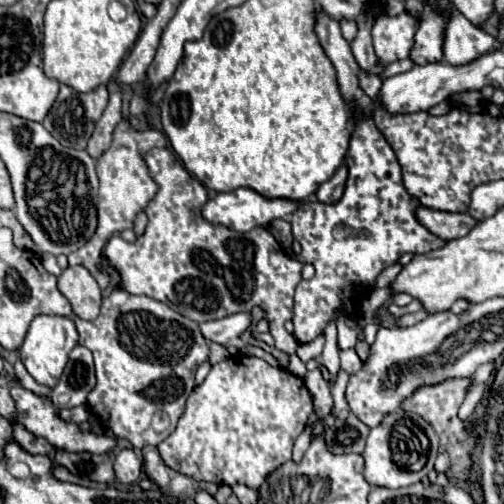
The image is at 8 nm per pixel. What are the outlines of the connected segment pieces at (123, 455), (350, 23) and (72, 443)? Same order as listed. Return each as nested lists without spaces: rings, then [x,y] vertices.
[[[121,450],[115,458],[115,478],[121,484],[133,484],[141,478],[141,462],[133,450]]]
[[[345,18],[345,20],[339,20],[339,24],[341,24],[341,32],[343,32],[345,40],[353,42],[353,40],[355,40],[355,36],[357,36],[357,22],[355,22],[355,20]]]
[[[13,386],[11,396],[13,396],[15,404],[17,404],[17,422],[21,422],[35,436],[47,438],[55,448],[67,450],[67,452],[91,452],[91,454],[107,454],[107,452],[117,450],[117,440],[115,438],[97,436],[93,432],[83,432],[75,422],[63,420],[49,398],[39,396],[39,394],[35,394],[31,390],[25,390],[21,386]]]

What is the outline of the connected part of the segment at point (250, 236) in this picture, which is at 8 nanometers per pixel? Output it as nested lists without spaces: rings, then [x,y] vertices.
[[[151,148],[143,156],[149,176],[155,180],[157,194],[145,208],[149,216],[147,230],[135,244],[125,242],[123,238],[111,238],[105,248],[107,260],[121,274],[121,286],[131,294],[145,294],[159,302],[169,304],[175,312],[195,320],[217,320],[235,312],[249,312],[253,306],[261,306],[265,320],[269,322],[269,332],[275,338],[275,348],[285,354],[295,354],[297,340],[283,328],[285,320],[291,320],[293,312],[293,290],[301,280],[301,262],[293,256],[287,256],[279,242],[271,236],[267,228],[253,228],[249,232],[235,232],[225,226],[209,224],[201,218],[201,206],[207,202],[207,190],[201,182],[191,176],[179,162],[173,150],[169,148]]]

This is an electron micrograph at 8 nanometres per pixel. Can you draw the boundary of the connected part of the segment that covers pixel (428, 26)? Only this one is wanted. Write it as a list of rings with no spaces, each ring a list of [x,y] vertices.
[[[425,6],[425,10],[419,18],[419,30],[415,34],[415,46],[411,52],[411,60],[415,64],[443,60],[443,50],[441,50],[443,28],[445,28],[445,16],[437,14],[429,6]]]

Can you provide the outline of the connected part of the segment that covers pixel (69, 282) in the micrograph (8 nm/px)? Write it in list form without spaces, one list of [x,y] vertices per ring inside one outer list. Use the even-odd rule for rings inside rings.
[[[69,266],[59,276],[59,292],[71,302],[75,316],[95,320],[101,306],[101,290],[97,280],[83,266]]]

